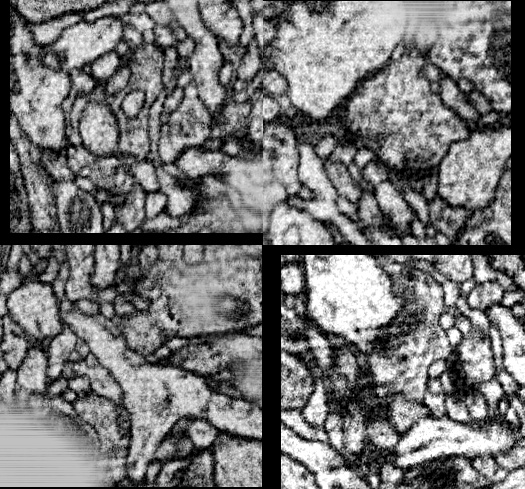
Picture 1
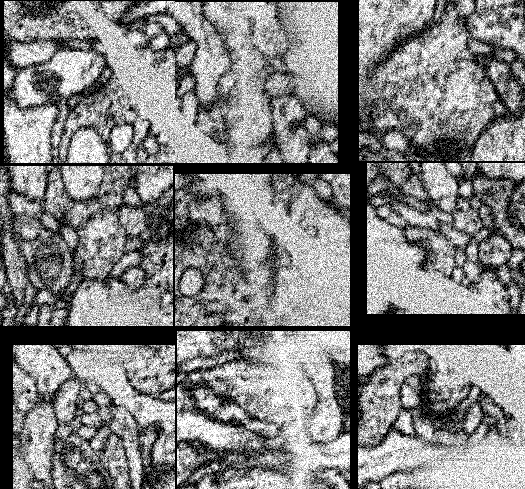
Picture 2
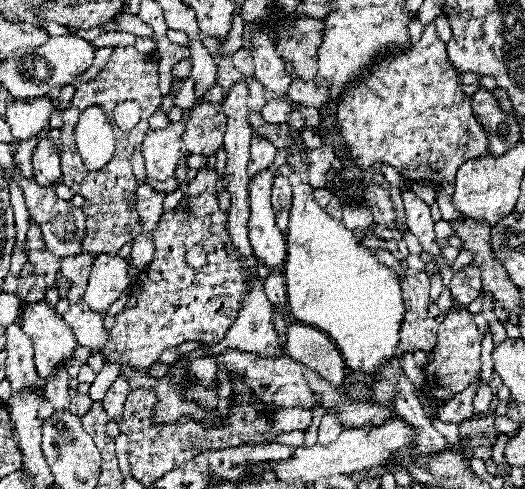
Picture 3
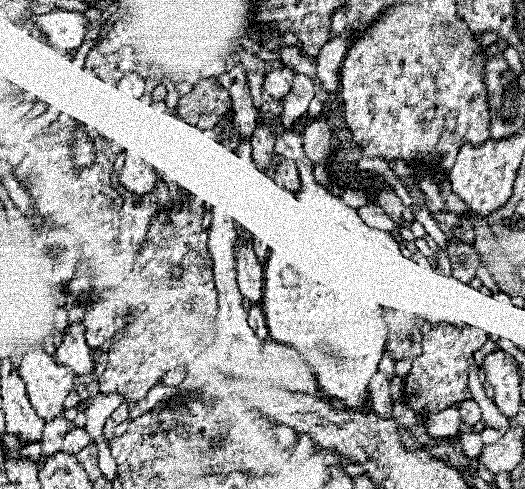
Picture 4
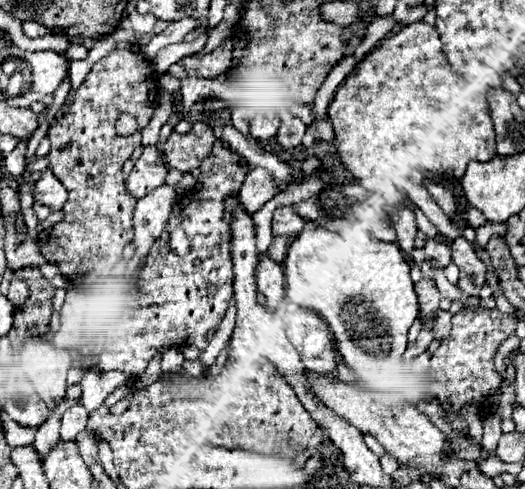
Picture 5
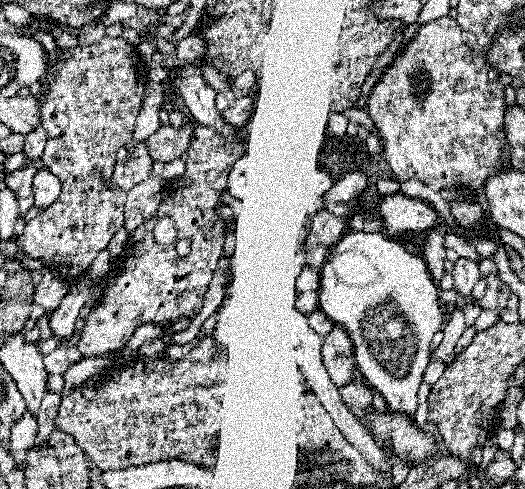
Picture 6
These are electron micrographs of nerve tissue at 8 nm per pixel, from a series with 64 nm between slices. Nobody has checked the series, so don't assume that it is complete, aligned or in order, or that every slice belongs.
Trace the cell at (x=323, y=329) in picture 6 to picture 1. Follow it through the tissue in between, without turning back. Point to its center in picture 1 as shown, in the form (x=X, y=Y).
(x=292, y=278)

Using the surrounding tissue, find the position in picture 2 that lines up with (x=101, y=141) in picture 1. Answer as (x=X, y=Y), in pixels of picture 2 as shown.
(x=81, y=177)

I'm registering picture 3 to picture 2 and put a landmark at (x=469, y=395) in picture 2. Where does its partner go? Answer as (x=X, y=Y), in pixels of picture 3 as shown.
(x=476, y=371)

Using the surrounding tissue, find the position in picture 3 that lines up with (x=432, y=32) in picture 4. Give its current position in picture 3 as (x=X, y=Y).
(x=424, y=70)

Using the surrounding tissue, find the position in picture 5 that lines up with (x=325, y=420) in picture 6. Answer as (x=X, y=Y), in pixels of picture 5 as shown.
(x=291, y=403)

